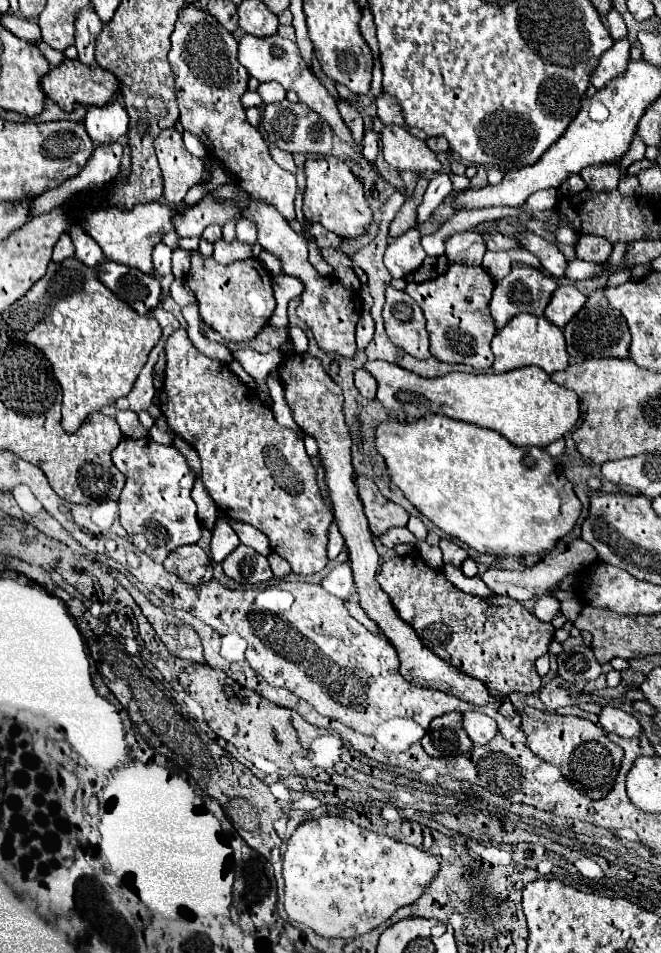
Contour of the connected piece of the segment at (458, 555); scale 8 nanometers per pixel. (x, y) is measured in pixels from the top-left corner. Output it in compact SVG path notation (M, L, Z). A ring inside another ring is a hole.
M440 539L440 549L444 553L444 563L450 563L454 567L460 567L468 559L466 549L462 549L460 545L456 545L450 539Z

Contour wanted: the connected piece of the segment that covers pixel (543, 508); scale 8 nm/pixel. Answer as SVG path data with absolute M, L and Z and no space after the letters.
M428 413L422 419L416 421L386 421L380 423L376 427L376 449L378 453L384 457L386 467L388 467L388 477L398 485L398 489L404 493L404 497L424 515L428 517L436 527L440 527L444 533L460 539L462 543L466 543L468 547L474 547L480 553L496 553L496 555L532 555L532 553L546 553L550 551L556 541L564 535L568 535L576 523L576 519L580 517L582 505L578 501L578 497L572 491L572 483L564 477L558 461L542 447L514 447L512 443L508 443L502 435L498 435L496 431L490 429L482 429L476 425L468 425L464 421L456 421L450 419L446 415L436 415L436 413Z

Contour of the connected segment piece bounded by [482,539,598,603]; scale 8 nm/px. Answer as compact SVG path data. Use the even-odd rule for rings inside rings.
M574 539L568 543L568 549L564 553L558 553L558 555L548 555L544 557L542 561L538 561L534 567L530 569L524 569L524 571L506 571L506 569L488 569L484 575L482 575L482 581L496 591L496 595L504 595L515 599L522 603L532 599L534 596L541 596L546 591L554 589L558 583L562 583L562 579L570 573L578 573L586 567L590 567L594 563L594 559L598 559L596 551L592 545L588 545L586 541L582 539Z

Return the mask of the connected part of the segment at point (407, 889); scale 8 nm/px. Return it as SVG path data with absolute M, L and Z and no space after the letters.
M326 815L326 817L320 817L320 819L312 819L312 821L306 821L302 823L296 833L290 837L288 841L288 849L284 853L284 881L286 881L286 893L284 893L284 907L286 907L286 913L292 921L296 923L302 923L310 929L314 929L318 935L322 937L358 937L362 933L368 933L372 931L374 927L378 927L380 923L384 923L396 909L404 907L404 905L412 905L426 889L426 883L434 879L436 871L438 871L438 863L440 859L434 857L434 855L428 855L412 845L406 845L402 841L396 841L392 837L384 837L384 835L378 835L378 833L372 833L372 831L366 831L366 829L360 829L358 825L354 825L352 821L348 819L342 819L342 817L334 817L334 815Z

